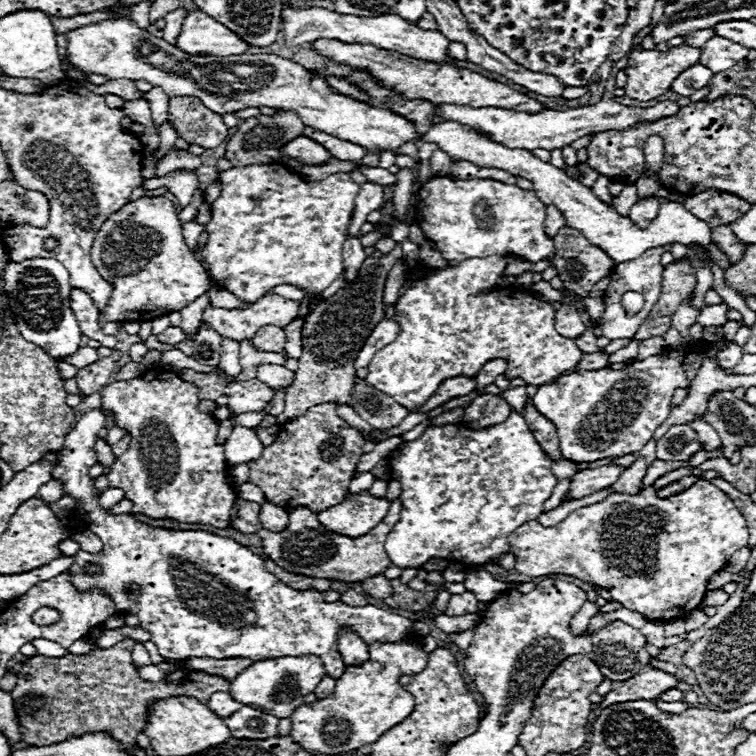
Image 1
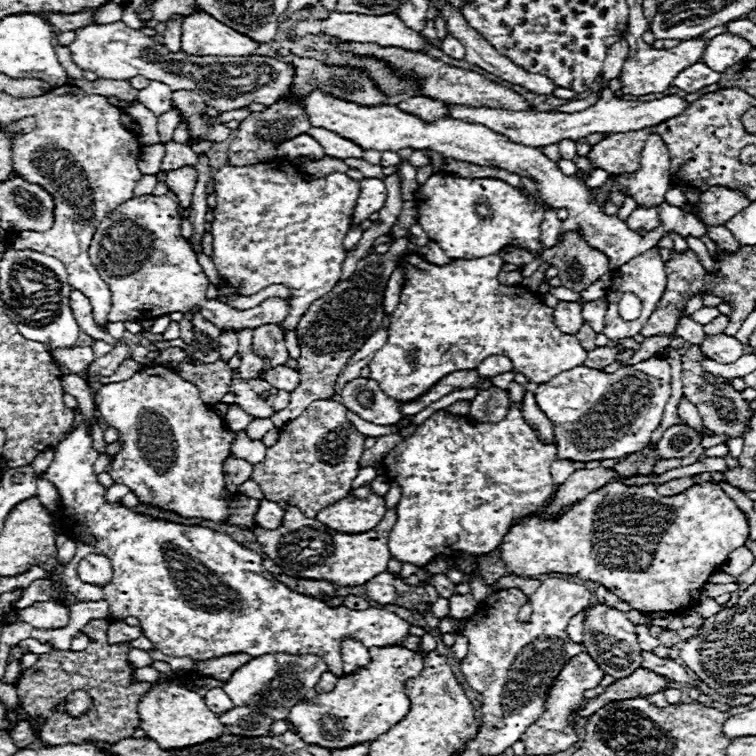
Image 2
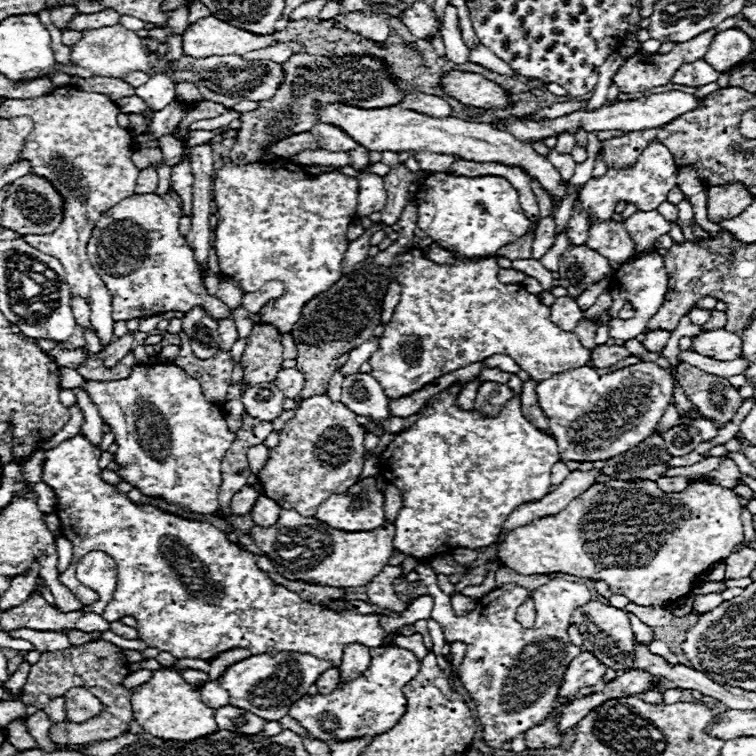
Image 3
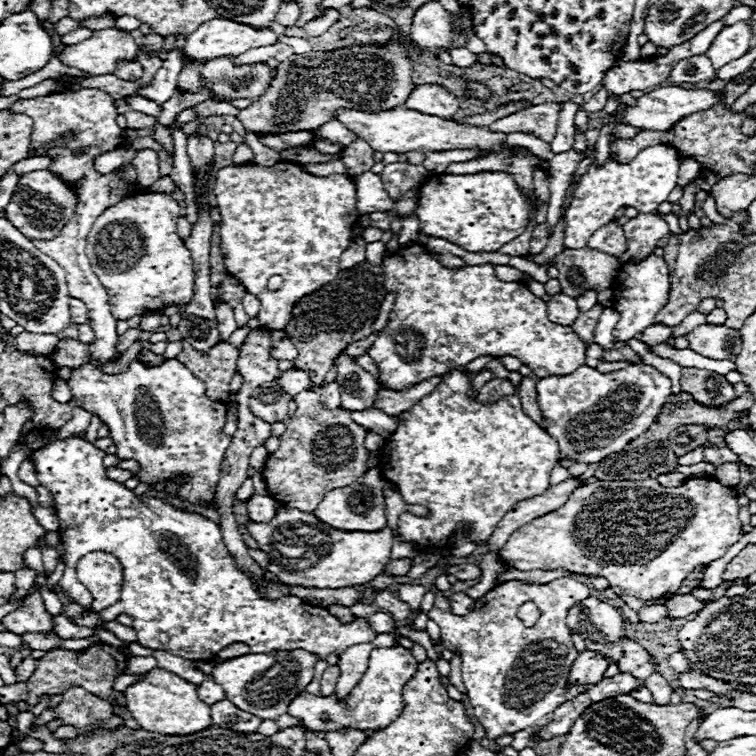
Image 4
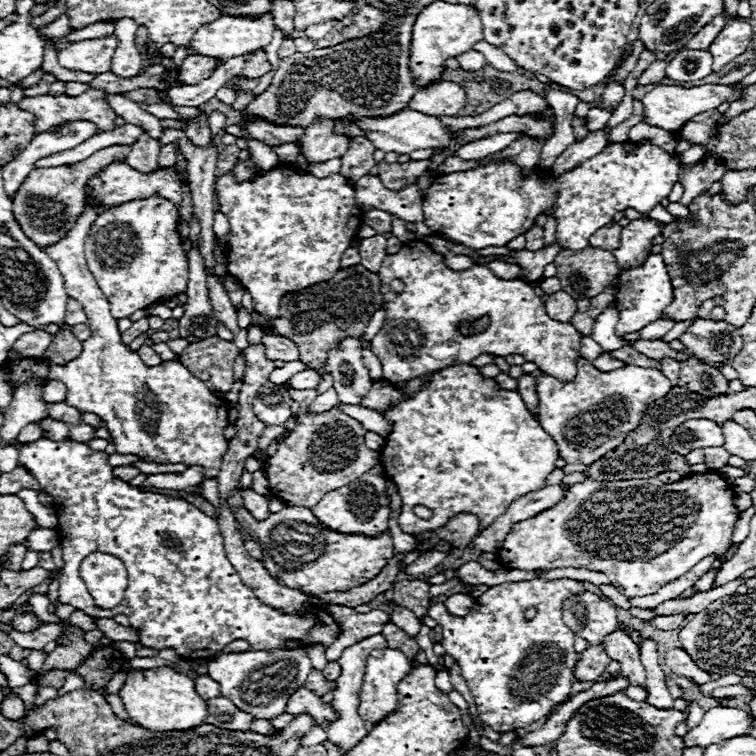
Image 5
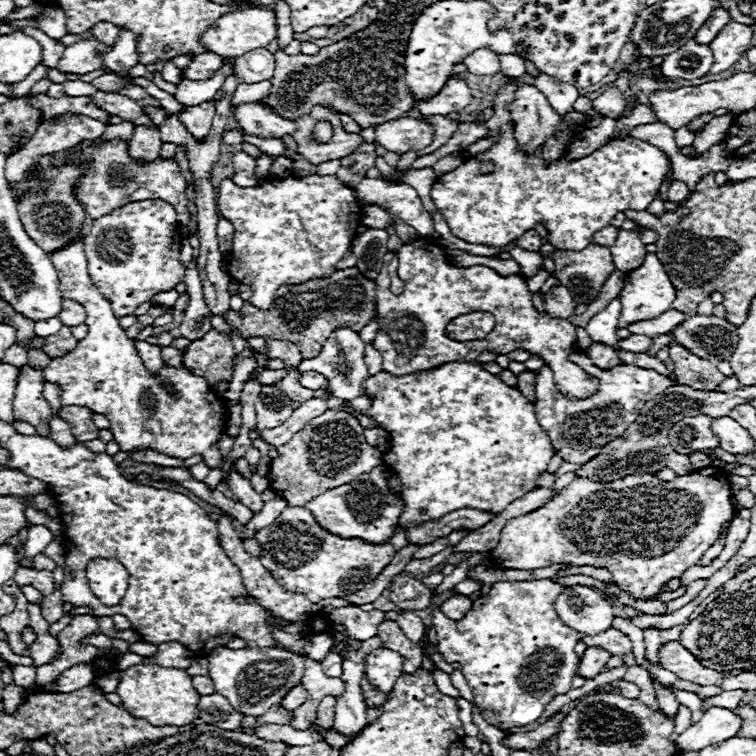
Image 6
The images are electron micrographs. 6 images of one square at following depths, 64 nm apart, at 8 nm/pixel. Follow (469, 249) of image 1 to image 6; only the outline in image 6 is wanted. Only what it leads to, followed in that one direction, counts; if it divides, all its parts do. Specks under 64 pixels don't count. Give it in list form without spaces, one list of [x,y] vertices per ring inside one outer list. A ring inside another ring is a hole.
[[[506,84],[494,96],[494,116],[486,122],[488,134],[484,138],[500,136],[498,144],[494,144],[488,152],[466,156],[462,166],[440,176],[432,186],[432,200],[434,200],[436,208],[440,210],[442,218],[448,222],[450,232],[456,238],[466,240],[470,244],[502,248],[502,246],[508,246],[510,242],[514,242],[526,230],[532,230],[538,222],[542,222],[548,232],[546,240],[554,248],[582,250],[592,242],[592,236],[598,230],[602,230],[604,226],[610,224],[610,220],[618,212],[646,210],[650,206],[650,202],[658,194],[658,188],[660,188],[664,176],[670,170],[668,158],[662,150],[658,150],[656,146],[648,144],[644,140],[624,136],[624,138],[612,138],[602,148],[594,150],[590,156],[578,158],[578,160],[568,160],[568,158],[560,156],[552,162],[546,162],[544,158],[540,158],[542,146],[538,146],[532,154],[524,154],[518,146],[518,140],[514,138],[514,122],[512,122],[512,114],[510,114],[510,104],[514,102],[516,88],[518,88],[516,84]],[[484,160],[492,160],[496,164],[496,172],[480,174],[478,168],[480,168],[480,162],[484,162]]]

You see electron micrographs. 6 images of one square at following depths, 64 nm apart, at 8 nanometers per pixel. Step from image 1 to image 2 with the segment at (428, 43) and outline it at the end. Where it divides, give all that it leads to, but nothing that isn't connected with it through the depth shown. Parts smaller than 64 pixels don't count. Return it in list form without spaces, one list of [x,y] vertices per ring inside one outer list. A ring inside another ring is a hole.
[[[332,12],[326,20],[306,20],[306,22],[300,22],[296,28],[294,28],[296,36],[302,38],[306,34],[318,34],[318,32],[324,32],[324,34],[332,34],[332,36],[338,36],[342,40],[348,40],[348,42],[374,42],[374,44],[380,44],[380,46],[396,46],[396,48],[406,48],[406,50],[420,50],[422,44],[426,42],[422,38],[422,34],[416,34],[414,30],[406,28],[404,22],[396,16],[396,14],[382,14],[382,16],[366,16],[366,14],[352,14],[352,12]]]

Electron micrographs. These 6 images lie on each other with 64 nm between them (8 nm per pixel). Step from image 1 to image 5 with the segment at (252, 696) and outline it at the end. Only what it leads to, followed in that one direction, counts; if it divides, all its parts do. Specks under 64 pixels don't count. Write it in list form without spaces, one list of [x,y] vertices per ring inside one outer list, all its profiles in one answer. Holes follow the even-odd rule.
[[[248,650],[222,652],[208,660],[208,676],[220,684],[220,694],[228,698],[238,710],[254,718],[272,718],[284,712],[290,694],[304,686],[312,662],[302,650]]]

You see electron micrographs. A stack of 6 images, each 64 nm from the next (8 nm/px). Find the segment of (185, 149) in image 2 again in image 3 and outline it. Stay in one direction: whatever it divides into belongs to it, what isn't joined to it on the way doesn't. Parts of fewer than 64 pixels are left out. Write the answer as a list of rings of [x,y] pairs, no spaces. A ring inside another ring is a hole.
[[[166,134],[166,136],[160,136],[160,148],[164,152],[164,162],[168,166],[174,166],[180,162],[180,158],[186,156],[182,144],[172,136],[172,134]]]

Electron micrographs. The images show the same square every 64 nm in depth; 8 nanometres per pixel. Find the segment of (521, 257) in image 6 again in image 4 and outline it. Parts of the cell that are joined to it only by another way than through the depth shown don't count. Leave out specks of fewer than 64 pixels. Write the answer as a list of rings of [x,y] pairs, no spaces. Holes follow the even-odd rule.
[[[560,218],[558,224],[554,226],[554,232],[552,232],[552,236],[550,236],[548,246],[546,246],[538,256],[528,254],[528,256],[524,256],[524,258],[532,260],[532,262],[536,262],[536,264],[548,264],[548,262],[550,262],[554,256],[558,256],[562,250],[564,250],[564,222],[562,222],[562,218]]]

